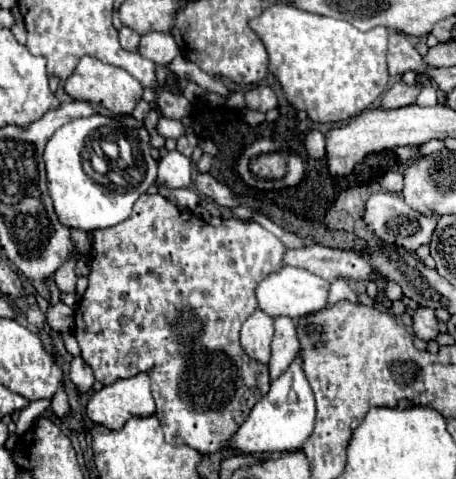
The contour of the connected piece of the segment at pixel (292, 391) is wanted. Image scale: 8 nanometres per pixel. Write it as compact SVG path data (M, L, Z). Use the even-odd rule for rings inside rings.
M297 356L291 366L271 382L271 390L263 400L255 404L249 418L239 426L239 430L227 442L227 450L251 452L251 454L275 454L283 450L299 450L303 442L311 436L315 426L315 396L307 378L303 374L301 356Z

